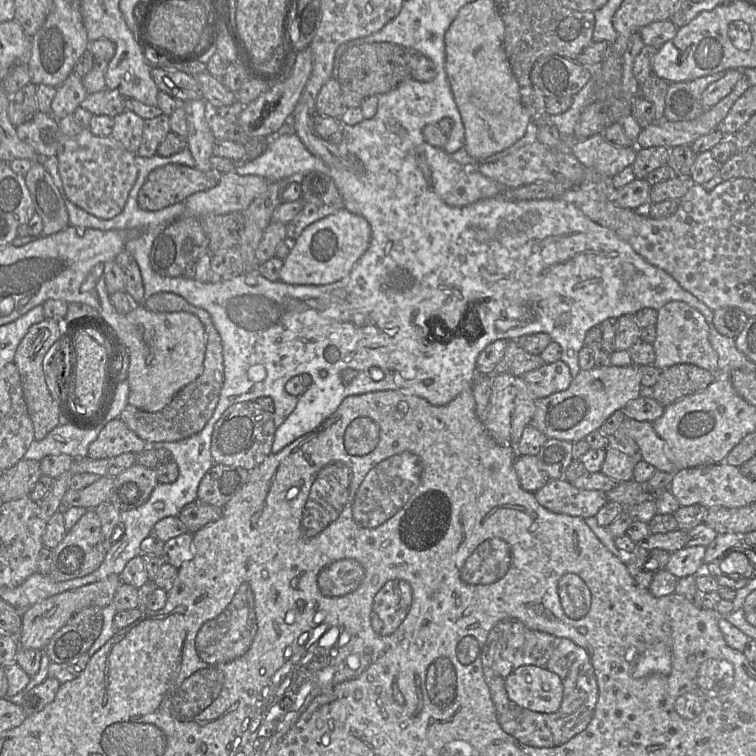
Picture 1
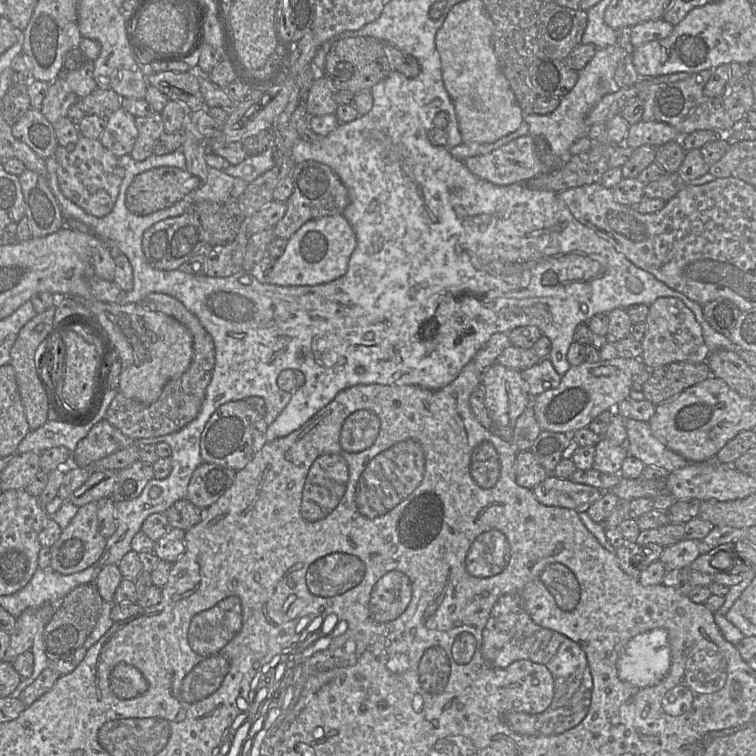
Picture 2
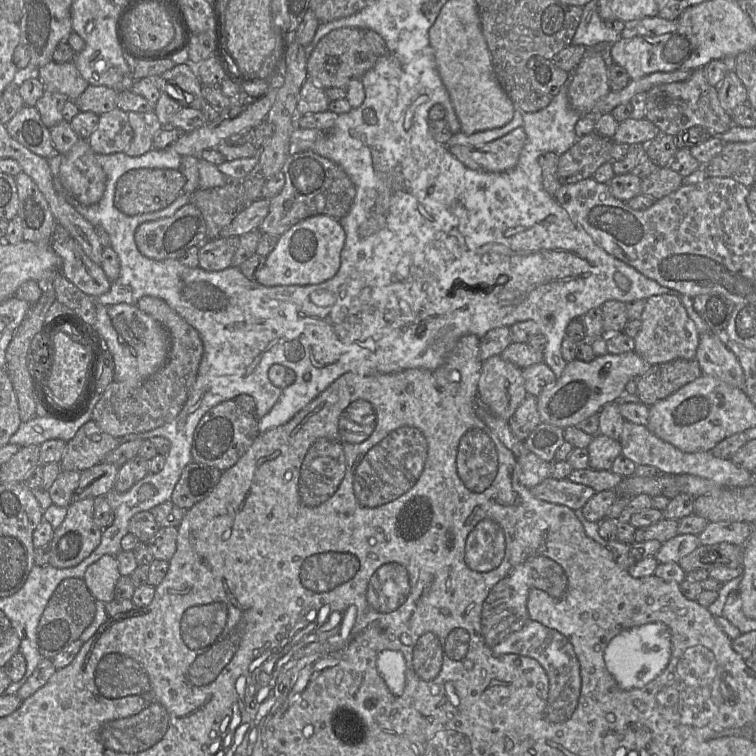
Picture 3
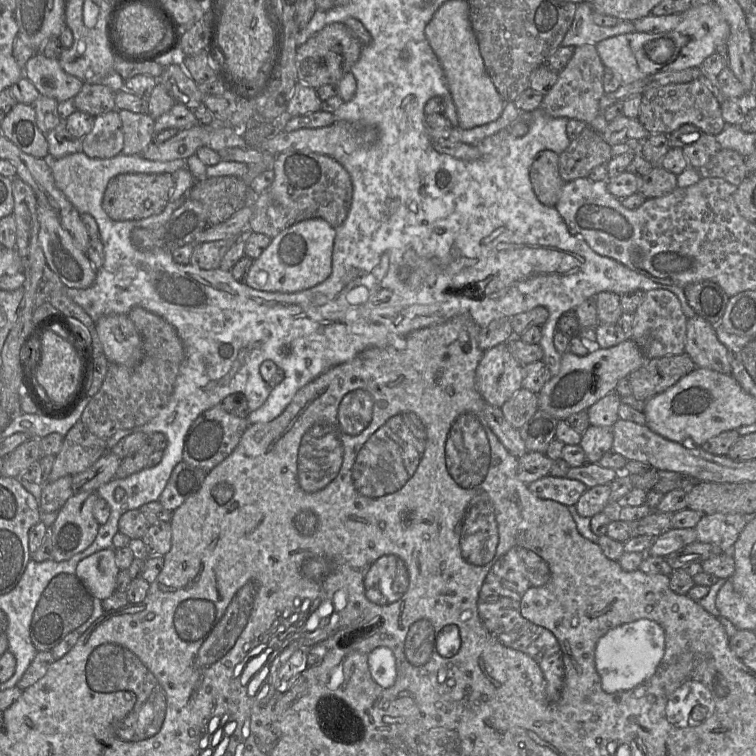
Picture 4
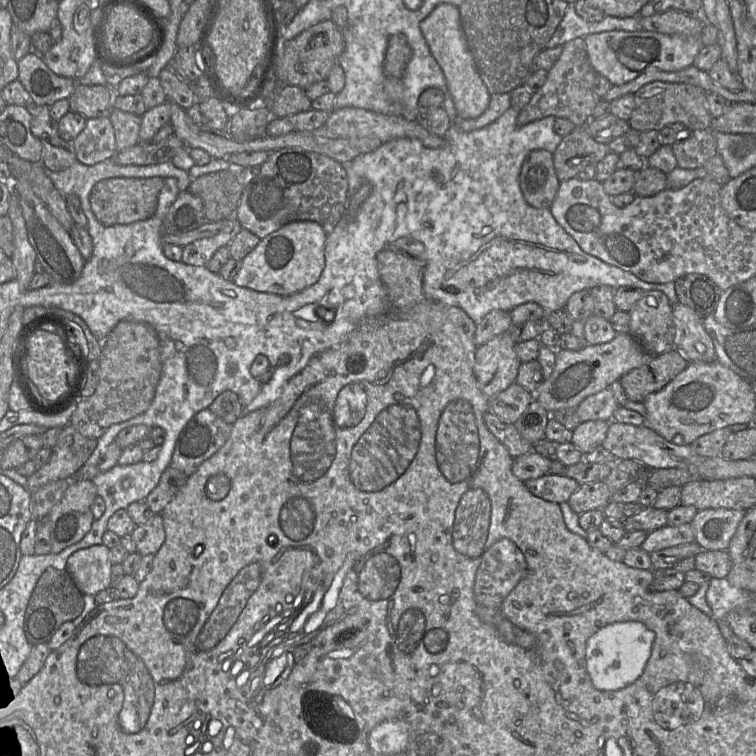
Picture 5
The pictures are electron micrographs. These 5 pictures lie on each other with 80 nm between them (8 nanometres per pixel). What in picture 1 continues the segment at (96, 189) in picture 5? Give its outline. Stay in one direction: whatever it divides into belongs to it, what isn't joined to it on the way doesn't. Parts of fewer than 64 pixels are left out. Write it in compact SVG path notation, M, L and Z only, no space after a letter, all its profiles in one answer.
M167 164L153 170L140 188L139 207L146 211L159 211L189 196L209 190L217 185L219 175L202 172L181 164Z

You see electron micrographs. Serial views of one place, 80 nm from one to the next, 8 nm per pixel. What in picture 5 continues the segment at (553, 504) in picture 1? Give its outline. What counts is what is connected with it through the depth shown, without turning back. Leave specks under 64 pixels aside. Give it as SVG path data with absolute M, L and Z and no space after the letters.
M545 474L539 478L524 482L527 489L535 496L546 501L568 502L570 496L579 488L580 484L566 475Z

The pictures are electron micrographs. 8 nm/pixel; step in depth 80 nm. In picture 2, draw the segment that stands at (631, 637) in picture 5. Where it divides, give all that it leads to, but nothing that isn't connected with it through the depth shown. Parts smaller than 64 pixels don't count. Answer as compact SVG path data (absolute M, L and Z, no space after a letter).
M655 628L628 642L617 669L621 680L637 688L645 688L664 678L670 664L668 633L663 628Z

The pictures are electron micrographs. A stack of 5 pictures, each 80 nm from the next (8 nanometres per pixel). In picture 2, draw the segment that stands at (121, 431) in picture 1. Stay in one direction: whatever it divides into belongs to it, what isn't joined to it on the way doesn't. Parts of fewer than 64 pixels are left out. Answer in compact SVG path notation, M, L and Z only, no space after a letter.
M101 420L79 441L72 452L71 464L89 467L92 463L134 444L133 439L125 436L108 421Z

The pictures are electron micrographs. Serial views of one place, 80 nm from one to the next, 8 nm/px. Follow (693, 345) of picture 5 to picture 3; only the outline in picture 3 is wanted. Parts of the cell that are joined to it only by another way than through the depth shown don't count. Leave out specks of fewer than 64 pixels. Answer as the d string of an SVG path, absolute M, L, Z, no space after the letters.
M712 331L699 334L697 360L703 374L744 391L745 376L737 356L723 343L722 335Z

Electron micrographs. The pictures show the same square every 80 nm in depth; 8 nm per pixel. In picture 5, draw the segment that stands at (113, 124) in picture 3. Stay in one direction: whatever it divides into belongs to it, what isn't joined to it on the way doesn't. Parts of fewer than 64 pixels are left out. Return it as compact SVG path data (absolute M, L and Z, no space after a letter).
M108 116L87 119L84 129L71 143L76 160L86 165L110 160L117 152L114 128Z

